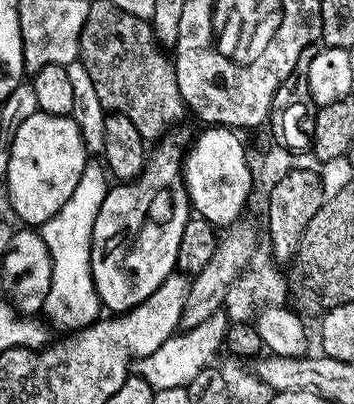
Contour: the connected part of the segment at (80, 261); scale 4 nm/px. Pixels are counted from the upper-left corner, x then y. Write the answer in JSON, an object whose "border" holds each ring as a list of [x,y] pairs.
{"border":[[[87,163],[84,175],[80,175],[80,183],[76,183],[76,191],[68,195],[68,203],[64,203],[64,207],[60,207],[52,219],[40,226],[52,259],[52,283],[46,296],[44,317],[55,330],[77,331],[99,320],[100,302],[90,270],[90,244],[96,215],[100,215],[100,203],[104,203],[106,198],[106,179],[108,180],[108,173],[101,164]]]}

